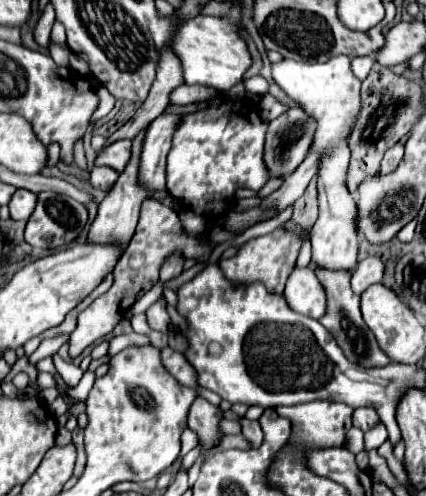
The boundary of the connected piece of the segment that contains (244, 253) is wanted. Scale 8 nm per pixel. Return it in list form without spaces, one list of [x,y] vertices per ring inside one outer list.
[[[280,226],[266,236],[248,240],[244,246],[238,248],[238,252],[232,258],[220,260],[220,268],[224,276],[228,276],[236,284],[248,284],[248,282],[260,280],[270,292],[280,294],[284,292],[284,284],[288,280],[290,270],[294,270],[294,262],[300,254],[300,248],[302,248],[302,236],[298,232],[290,232]]]

